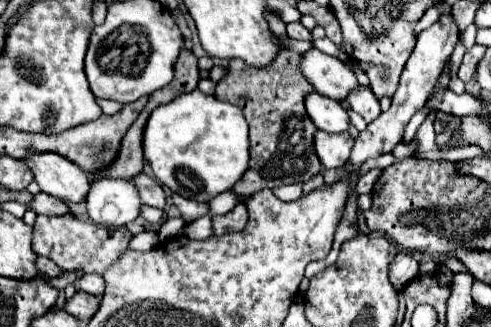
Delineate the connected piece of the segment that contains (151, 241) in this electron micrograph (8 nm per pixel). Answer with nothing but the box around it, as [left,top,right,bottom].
[129,231,159,251]

